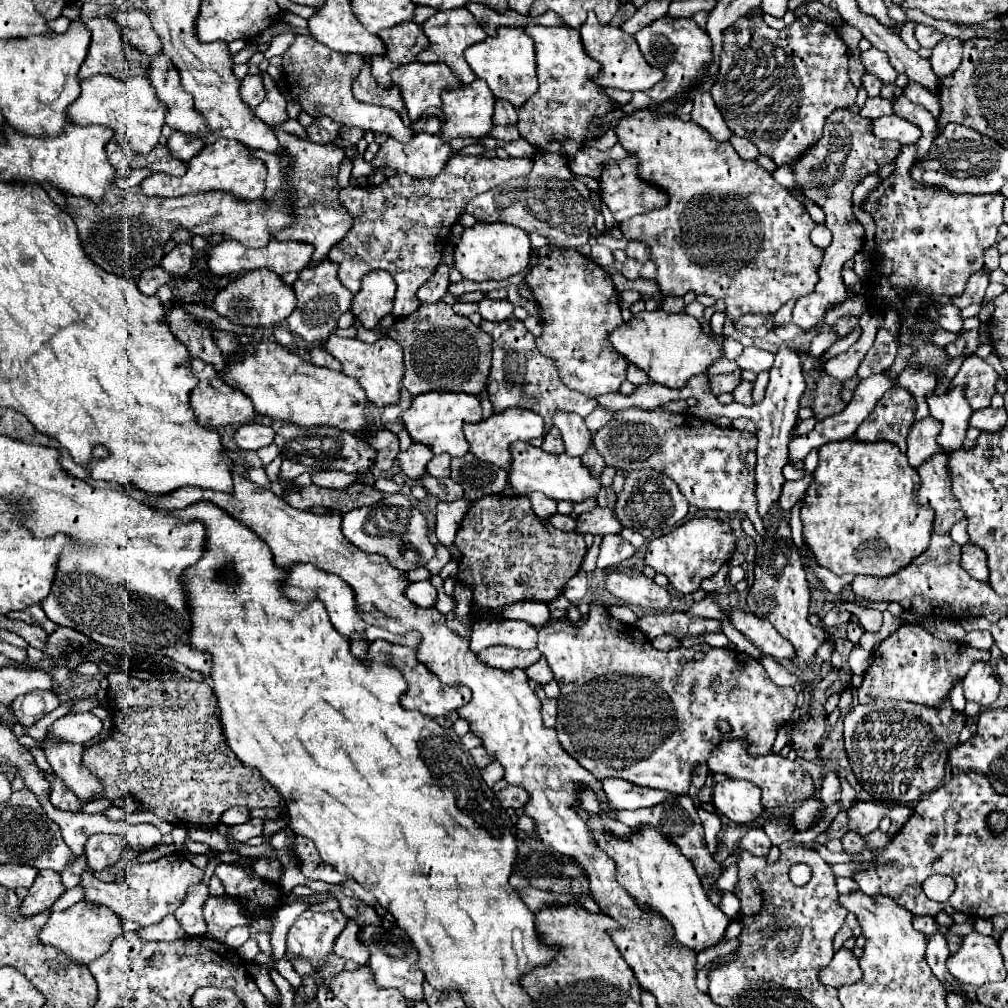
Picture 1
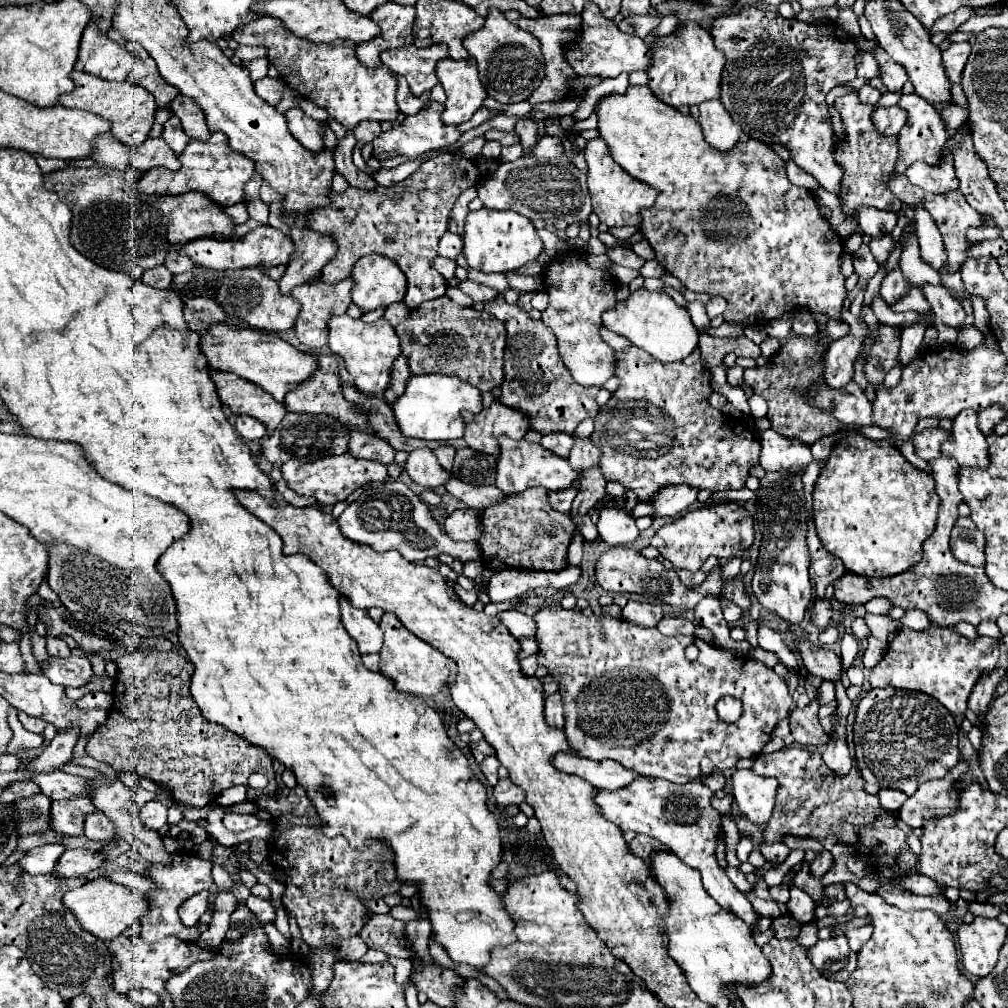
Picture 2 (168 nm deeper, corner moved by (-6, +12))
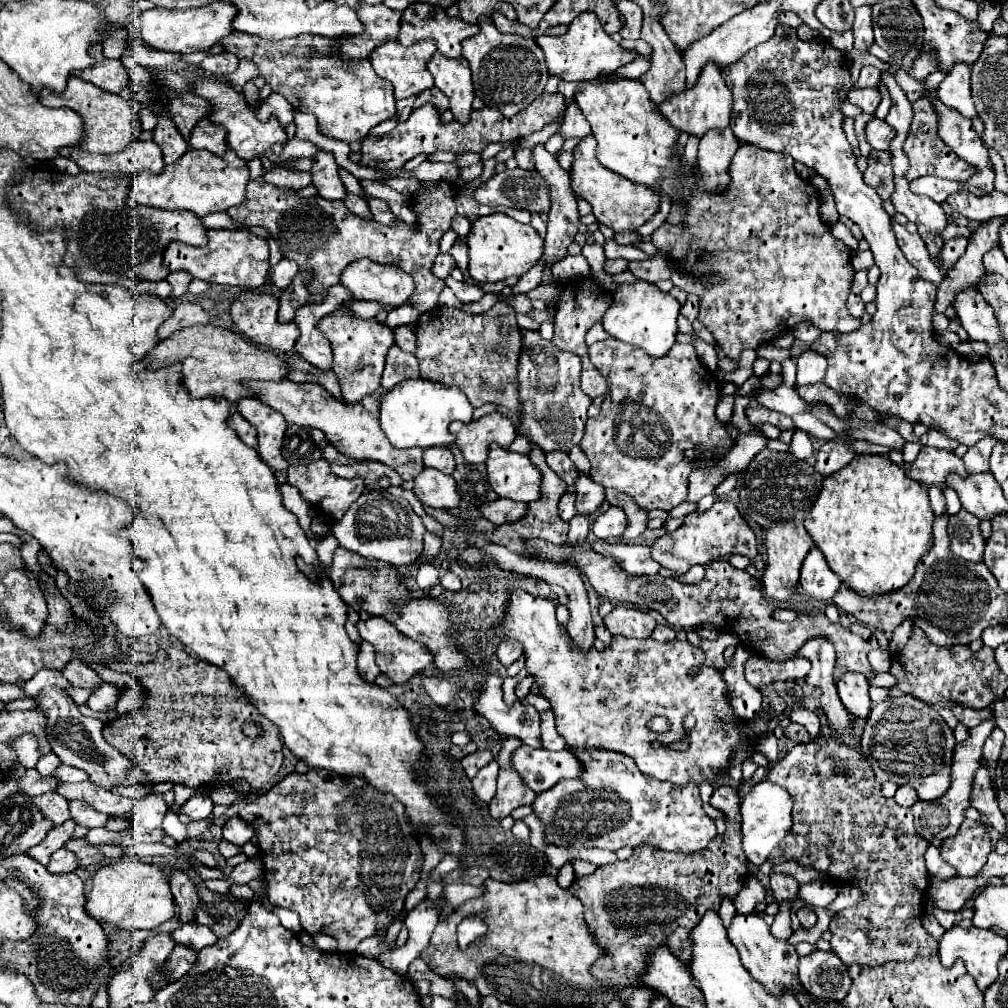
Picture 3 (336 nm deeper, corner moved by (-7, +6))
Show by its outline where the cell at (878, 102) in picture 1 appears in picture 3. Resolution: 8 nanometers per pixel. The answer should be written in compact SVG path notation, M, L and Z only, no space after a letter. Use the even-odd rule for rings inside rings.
M865 87L865 89L853 89L853 91L849 91L847 99L853 105L861 107L863 113L873 113L877 109L879 101L881 101L881 95L879 95L879 91L875 87Z

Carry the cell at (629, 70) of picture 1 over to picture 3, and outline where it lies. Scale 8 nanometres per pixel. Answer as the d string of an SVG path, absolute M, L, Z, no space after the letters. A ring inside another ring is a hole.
M583 13L573 19L573 23L567 27L567 33L559 37L547 37L539 35L535 43L545 53L545 63L549 69L549 75L557 75L563 81L597 81L601 75L611 75L619 67L631 63L639 55L635 51L623 49L619 43L615 43L601 27L597 15Z

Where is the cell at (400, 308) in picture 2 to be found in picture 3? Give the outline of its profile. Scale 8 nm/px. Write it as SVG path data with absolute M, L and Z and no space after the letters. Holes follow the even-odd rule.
M399 327L395 329L395 343L409 353L417 351L417 339L415 339L415 329L413 327Z

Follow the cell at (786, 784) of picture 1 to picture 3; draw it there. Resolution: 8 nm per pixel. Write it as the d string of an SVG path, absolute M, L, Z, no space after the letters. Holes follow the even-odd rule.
M831 737L831 743L825 745L819 745L817 741L795 745L769 769L767 781L787 789L795 803L793 827L779 847L771 851L769 861L797 861L803 867L825 871L835 879L835 883L853 885L863 893L857 907L849 907L845 913L837 913L831 919L831 947L839 959L847 967L853 963L861 967L877 967L891 961L911 961L937 955L937 941L921 925L925 915L923 901L929 889L929 873L925 867L925 851L929 849L929 843L917 835L911 809L899 807L895 799L881 795L881 783L875 779L875 773L863 755L841 743L837 737Z

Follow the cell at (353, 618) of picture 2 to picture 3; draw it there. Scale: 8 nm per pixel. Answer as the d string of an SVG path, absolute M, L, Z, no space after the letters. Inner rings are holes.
M361 643L361 651L359 651L359 659L357 659L357 669L363 681L367 683L375 683L377 675L381 675L379 667L375 665L375 651L369 643Z

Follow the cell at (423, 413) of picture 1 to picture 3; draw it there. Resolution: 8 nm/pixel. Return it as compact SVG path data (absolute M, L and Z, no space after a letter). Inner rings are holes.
M405 379L403 383L395 385L391 391L385 391L379 397L379 421L383 433L395 447L409 449L409 447L447 447L455 441L455 435L449 433L451 421L471 421L473 407L467 397L457 389L437 381L427 379Z

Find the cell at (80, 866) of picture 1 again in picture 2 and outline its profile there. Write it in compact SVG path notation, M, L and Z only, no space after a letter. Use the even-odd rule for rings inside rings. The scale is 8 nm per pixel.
M78 795L66 801L52 801L52 829L68 837L82 837L82 823L86 815L94 811L96 807L86 795Z

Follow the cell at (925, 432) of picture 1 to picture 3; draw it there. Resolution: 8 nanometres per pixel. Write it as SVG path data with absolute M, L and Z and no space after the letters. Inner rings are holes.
M923 447L919 457L911 463L907 477L923 483L925 487L937 487L943 491L947 487L947 475L951 473L957 473L959 477L967 477L961 457L945 449Z

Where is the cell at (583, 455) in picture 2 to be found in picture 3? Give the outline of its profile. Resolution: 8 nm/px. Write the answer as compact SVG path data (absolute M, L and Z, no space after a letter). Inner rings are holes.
M579 475L577 485L575 485L575 495L577 495L575 509L577 509L577 513L591 517L605 501L603 493L605 493L605 489L601 485L597 485L591 477Z

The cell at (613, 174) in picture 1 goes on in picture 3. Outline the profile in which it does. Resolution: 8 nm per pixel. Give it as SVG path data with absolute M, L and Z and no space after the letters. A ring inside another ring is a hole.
M589 135L589 137L583 137L573 149L573 163L569 169L571 189L591 205L591 213L595 215L597 223L603 223L613 231L635 231L659 211L659 195L641 183L633 183L605 169L595 157L595 147L597 143Z

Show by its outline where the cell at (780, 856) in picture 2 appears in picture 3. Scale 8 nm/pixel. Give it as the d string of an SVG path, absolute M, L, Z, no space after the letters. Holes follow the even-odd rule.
M771 873L771 889L773 889L773 899L775 903L793 903L797 899L797 889L799 883L783 873Z

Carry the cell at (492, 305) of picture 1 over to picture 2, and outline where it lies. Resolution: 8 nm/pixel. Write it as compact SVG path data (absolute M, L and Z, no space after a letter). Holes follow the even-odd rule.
M464 281L460 283L460 289L470 295L474 301L480 301L480 303L486 303L486 301L494 301L494 297L498 297L500 293L492 287L486 287L486 285L480 285L480 283L474 283L474 281Z

